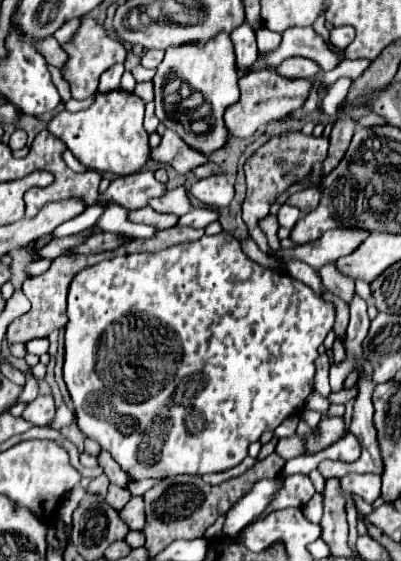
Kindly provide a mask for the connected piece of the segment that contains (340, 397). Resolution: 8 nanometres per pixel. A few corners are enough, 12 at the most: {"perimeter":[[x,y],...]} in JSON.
{"perimeter":[[358,383],[348,391],[332,393],[330,403],[346,403],[356,397]]}

